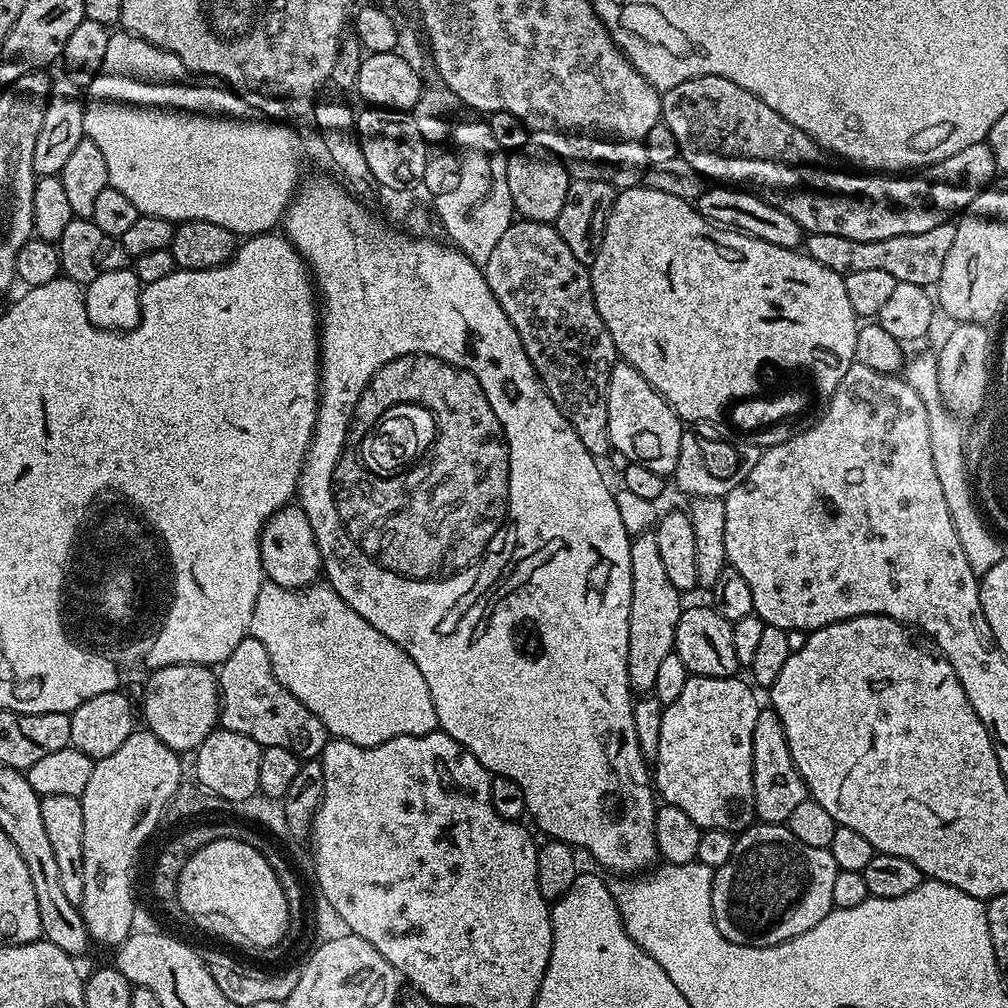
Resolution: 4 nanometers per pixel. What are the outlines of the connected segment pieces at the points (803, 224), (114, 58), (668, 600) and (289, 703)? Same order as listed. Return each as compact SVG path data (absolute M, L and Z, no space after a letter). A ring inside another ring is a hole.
M721 76L686 78L686 82L678 82L678 86L663 92L660 98L660 119L666 126L670 126L674 138L678 141L679 159L685 160L698 175L709 176L712 179L709 181L719 182L724 186L743 186L745 189L755 192L757 196L770 202L770 206L778 206L778 210L782 210L782 214L790 214L790 218L794 218L794 222L798 222L798 226L804 229L805 233L838 234L841 238L854 238L854 242L878 242L882 238L898 238L898 234L923 234L925 230L931 230L934 226L947 224L953 219L954 214L959 214L966 206L970 206L970 202L974 202L974 198L978 198L978 194L982 194L995 181L992 179L997 179L998 176L994 154L986 142L966 146L966 150L958 150L958 154L950 154L950 158L944 158L937 164L930 164L911 174L873 174L867 170L849 170L837 163L805 132L798 130L798 126L786 122L786 118L782 118L782 114L778 114L778 110L770 110L770 106L766 106L766 102L762 102L762 98L750 94L750 90L738 86L738 82L730 82L730 78Z
M123 30L113 31L109 35L106 42L106 58L102 58L102 70L86 88L87 95L89 92L96 100L89 99L84 106L84 134L87 139L94 142L94 146L98 146L98 150L102 150L102 155L106 158L109 185L121 192L129 202L134 202L141 216L166 218L173 222L186 220L214 222L214 226L226 226L226 230L236 233L240 238L259 236L262 232L273 231L283 221L284 214L288 210L288 203L292 201L296 189L302 183L299 134L292 129L295 127L287 123L261 116L256 109L251 108L241 96L236 95L227 86L217 86L212 82L184 84L188 79L190 79L188 69L182 66L182 62L174 54Z
M655 531L631 537L630 574L632 575L632 601L630 602L630 638L628 639L628 681L633 693L652 692L658 678L662 658L673 655L676 647L676 627L682 611L682 594L666 575L666 565L658 550Z
M250 634L242 642L238 642L238 650L230 654L218 668L220 686L220 719L219 727L246 734L254 738L261 748L282 746L282 750L290 750L290 754L300 757L301 761L314 760L328 745L329 735L322 722L278 678L272 669L270 654L266 654L266 646L258 642Z

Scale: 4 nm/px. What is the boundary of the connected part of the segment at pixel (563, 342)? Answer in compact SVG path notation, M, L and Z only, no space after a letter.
M520 218L509 226L482 267L494 298L498 298L498 306L506 310L506 318L510 318L514 330L518 330L518 338L522 338L522 346L544 384L544 391L554 406L562 410L566 422L570 422L589 454L603 458L612 448L608 433L608 391L610 370L618 363L618 357L614 338L610 338L610 330L606 330L606 322L602 322L602 314L598 314L594 302L589 265L578 262L578 258L570 254L570 246L562 242L552 224Z

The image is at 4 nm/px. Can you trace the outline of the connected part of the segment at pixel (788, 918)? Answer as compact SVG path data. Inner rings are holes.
M753 823L751 828L744 829L743 832L736 836L734 854L730 854L730 858L726 858L726 862L715 869L712 877L712 913L714 914L714 922L718 926L718 930L727 940L735 944L741 944L742 946L769 948L775 944L786 942L790 938L798 938L802 934L806 934L806 930L810 930L810 926L818 926L818 922L822 922L822 918L826 918L826 914L832 911L834 878L836 877L837 871L834 858L827 848L805 846L804 843L798 842L798 838L794 838L794 834L790 834L790 830L784 824Z

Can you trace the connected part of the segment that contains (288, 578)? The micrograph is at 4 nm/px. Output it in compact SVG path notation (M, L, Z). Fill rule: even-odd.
M290 503L264 523L260 535L260 557L265 577L283 588L306 588L321 579L322 565L318 542L310 526L310 518L295 503Z

